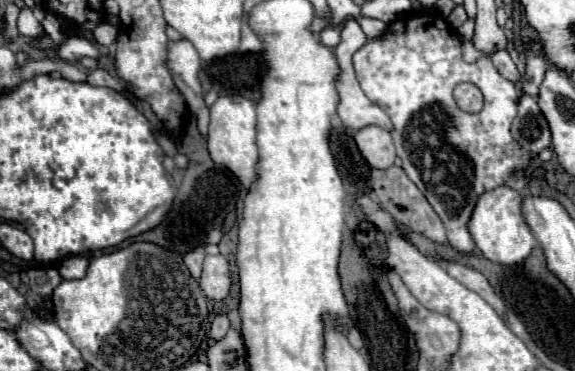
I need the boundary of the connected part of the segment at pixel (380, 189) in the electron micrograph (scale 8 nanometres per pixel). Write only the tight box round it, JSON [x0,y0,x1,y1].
[371,165,447,243]

